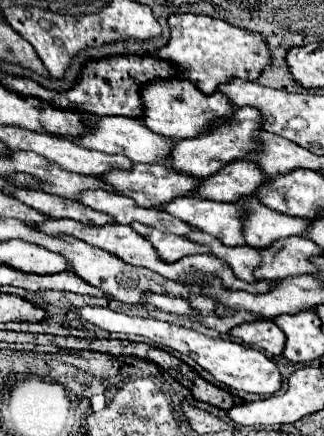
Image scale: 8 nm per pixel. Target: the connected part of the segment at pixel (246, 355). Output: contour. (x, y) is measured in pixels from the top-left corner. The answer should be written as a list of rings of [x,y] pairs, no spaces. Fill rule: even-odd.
[[[83,306],[83,308],[75,308],[75,316],[79,320],[85,320],[85,322],[97,326],[97,328],[107,330],[107,332],[143,336],[153,346],[185,354],[191,360],[195,360],[203,370],[207,370],[217,382],[221,382],[221,384],[225,384],[233,390],[245,390],[245,392],[253,392],[253,394],[273,394],[281,388],[281,374],[279,374],[277,366],[263,352],[259,352],[251,346],[245,346],[245,344],[239,344],[239,342],[233,342],[233,340],[209,338],[209,336],[199,334],[199,332],[195,332],[191,328],[185,328],[185,326],[177,326],[177,324],[161,322],[161,320],[153,320],[153,318],[127,316],[127,314],[121,314],[121,312],[113,312],[109,308]]]

